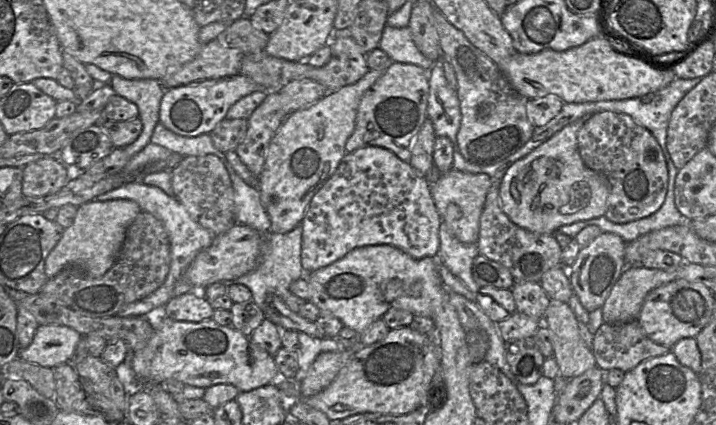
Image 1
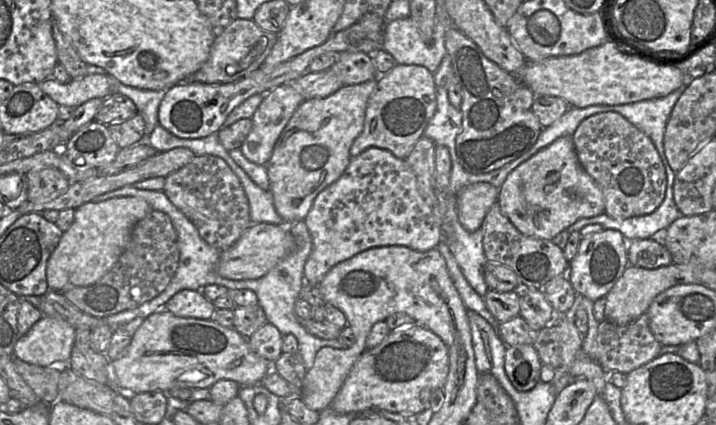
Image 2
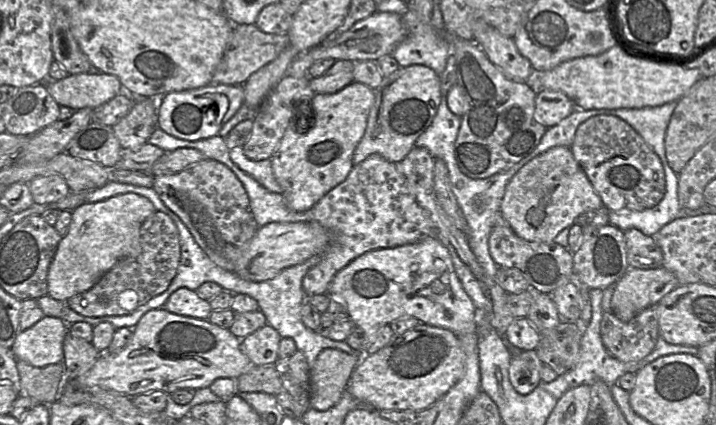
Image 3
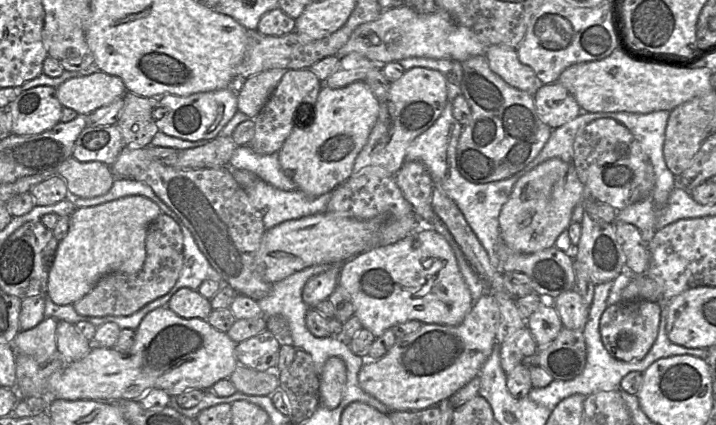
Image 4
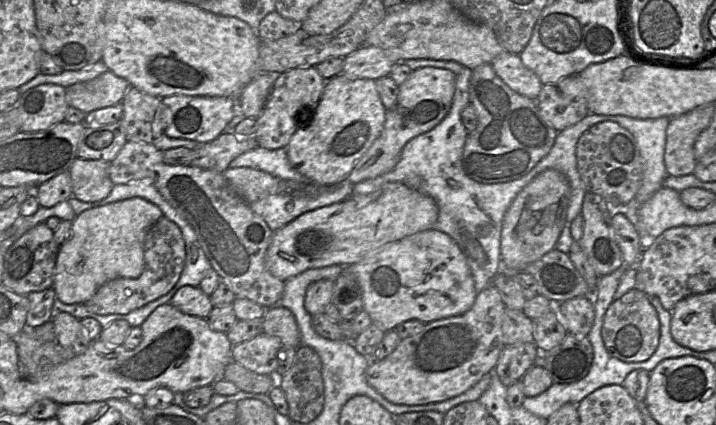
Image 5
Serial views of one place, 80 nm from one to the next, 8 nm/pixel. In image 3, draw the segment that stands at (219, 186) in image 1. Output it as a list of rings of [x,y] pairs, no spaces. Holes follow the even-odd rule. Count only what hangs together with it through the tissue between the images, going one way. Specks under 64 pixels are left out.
[[[205,158],[178,173],[154,176],[152,188],[163,203],[186,225],[206,255],[220,268],[234,272],[238,260],[259,229],[246,190],[235,173],[223,163]]]

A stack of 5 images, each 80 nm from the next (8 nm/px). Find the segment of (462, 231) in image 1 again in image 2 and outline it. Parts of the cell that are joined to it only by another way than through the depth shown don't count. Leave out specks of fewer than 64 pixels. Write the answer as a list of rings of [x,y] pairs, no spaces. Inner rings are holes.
[[[476,182],[462,188],[457,195],[457,213],[461,225],[470,232],[479,229],[494,203],[499,189],[487,182]]]

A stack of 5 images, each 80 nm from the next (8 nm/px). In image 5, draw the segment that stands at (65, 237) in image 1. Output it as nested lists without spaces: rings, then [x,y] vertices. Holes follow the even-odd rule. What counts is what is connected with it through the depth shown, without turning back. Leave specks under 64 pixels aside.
[[[140,197],[112,202],[91,208],[75,216],[70,237],[59,247],[54,268],[53,289],[65,304],[85,304],[107,281],[116,278],[138,278],[144,269],[144,242],[148,230],[161,217],[161,209]]]

